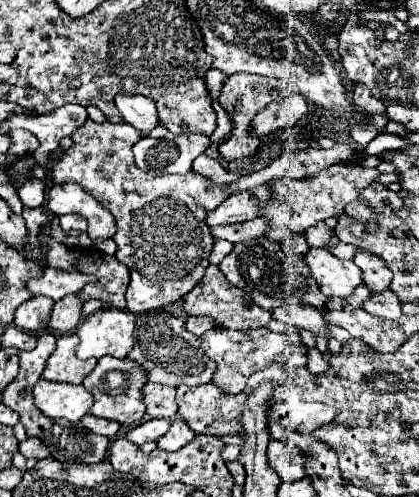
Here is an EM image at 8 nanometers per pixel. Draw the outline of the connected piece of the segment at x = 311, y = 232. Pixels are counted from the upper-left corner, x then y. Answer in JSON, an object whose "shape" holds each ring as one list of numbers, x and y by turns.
{"shape":[[317,223,315,227,309,227,305,231,309,247,325,247,329,243,331,235,333,235,333,229,327,229,325,223]]}

